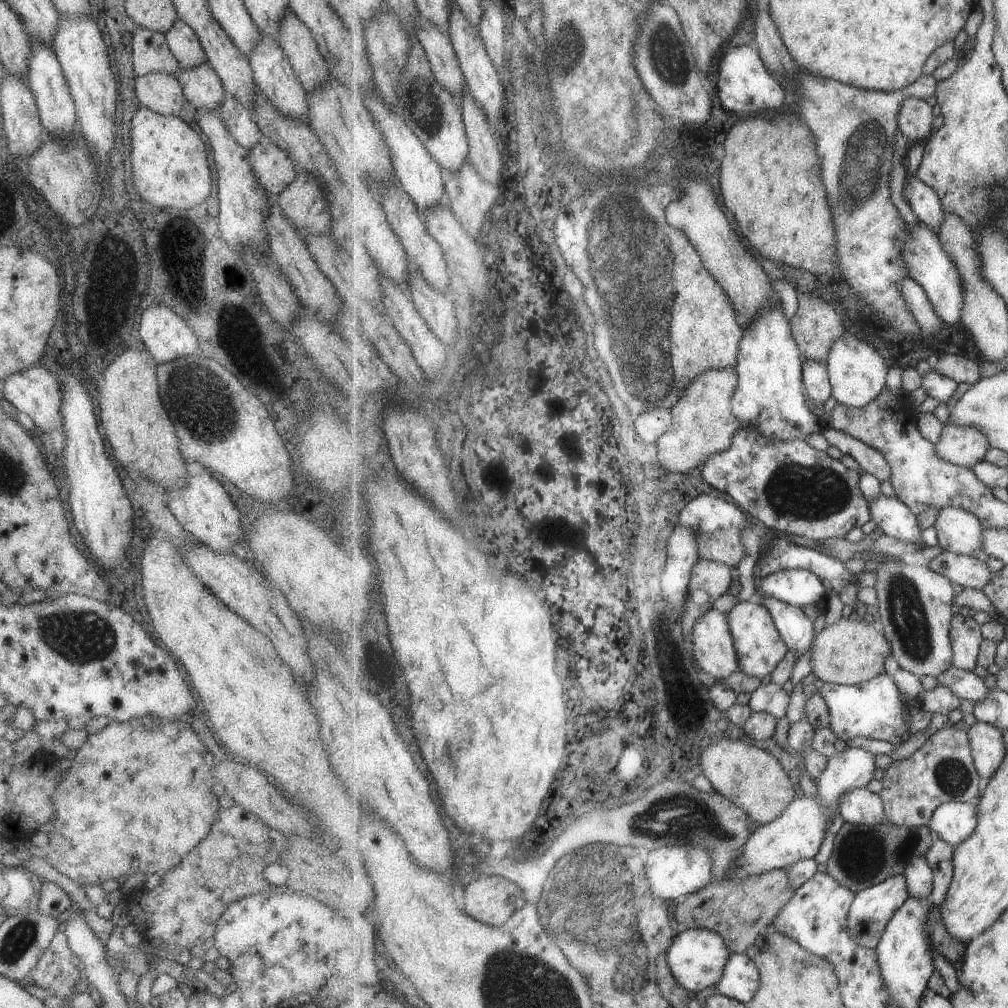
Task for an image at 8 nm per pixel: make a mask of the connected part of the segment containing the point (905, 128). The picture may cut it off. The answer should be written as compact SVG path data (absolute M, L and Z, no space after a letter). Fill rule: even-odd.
M916 97L905 99L899 112L900 132L906 136L908 145L915 142L925 143L933 130L933 120L938 113L938 106L933 100Z

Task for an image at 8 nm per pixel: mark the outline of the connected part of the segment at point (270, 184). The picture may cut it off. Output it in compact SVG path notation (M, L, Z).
M262 139L249 151L249 166L257 184L269 196L278 195L296 177L291 158L275 146L273 142Z

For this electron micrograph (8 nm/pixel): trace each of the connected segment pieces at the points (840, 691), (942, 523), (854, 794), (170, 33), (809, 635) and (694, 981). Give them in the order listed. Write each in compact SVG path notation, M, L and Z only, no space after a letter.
M883 672L873 680L856 685L824 683L819 691L823 694L830 713L830 727L841 740L853 740L863 736L863 738L901 744L911 739L909 710L905 704L905 695L901 694L891 674Z
M964 508L941 509L934 528L943 551L973 557L985 546L981 520Z
M859 787L849 790L839 800L840 814L845 822L859 826L877 826L886 823L884 800L881 793Z
M175 20L164 35L168 49L181 71L195 68L206 61L197 35L182 20Z
M761 579L756 580L755 599L772 612L777 628L788 644L790 654L801 658L814 645L815 624L813 624L813 620L801 608L793 606L793 604L763 596L759 590L761 581Z
M687 928L680 932L668 950L668 961L673 976L683 988L694 993L710 986L716 987L723 978L725 966L727 966L731 956L732 953L725 944L723 936L705 928Z

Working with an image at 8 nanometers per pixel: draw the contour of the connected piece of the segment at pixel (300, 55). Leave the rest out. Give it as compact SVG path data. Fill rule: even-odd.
M285 10L279 20L278 45L287 56L305 92L311 92L329 80L330 73L313 38L313 33L293 14Z

